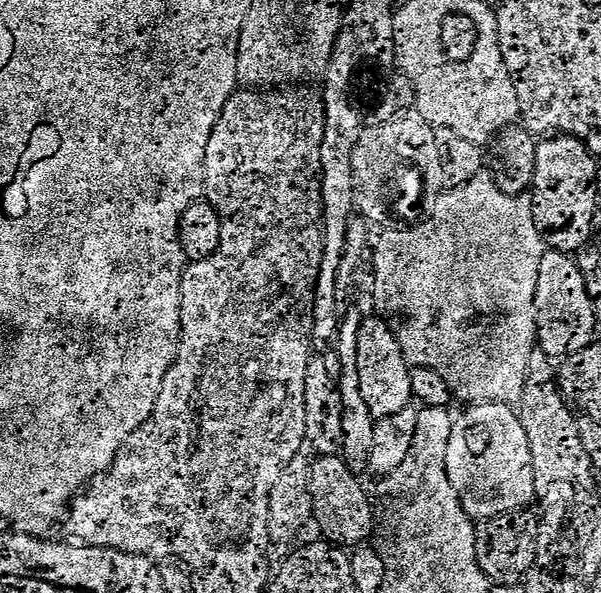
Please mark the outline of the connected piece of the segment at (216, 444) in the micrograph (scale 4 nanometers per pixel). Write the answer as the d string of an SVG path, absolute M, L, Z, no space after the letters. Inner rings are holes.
M238 91L231 95L231 99L227 99L227 103L223 107L223 111L219 115L219 119L215 123L215 131L211 135L211 139L207 143L207 155L205 156L205 196L204 200L209 202L211 207L215 207L215 211L221 220L221 242L215 251L215 255L211 255L202 261L194 261L186 264L181 275L181 342L177 348L177 357L173 361L173 366L167 371L167 375L163 379L163 387L159 391L159 399L155 403L155 411L150 415L149 421L143 423L135 432L129 436L123 443L123 447L119 447L119 451L115 455L113 465L106 473L100 473L94 481L90 481L83 495L73 498L68 510L67 521L69 517L69 525L73 528L73 533L78 542L94 545L96 549L114 549L115 551L123 551L131 555L139 555L147 557L152 562L173 562L174 559L183 557L185 553L191 549L189 545L199 545L199 549L205 549L205 545L271 545L269 539L269 496L275 487L275 483L279 483L279 475L283 475L283 471L287 467L287 463L291 463L291 459L295 459L295 455L302 452L303 446L306 444L305 439L305 392L307 391L307 367L311 360L311 352L309 353L309 345L311 346L311 322L313 320L313 300L315 299L315 287L319 279L319 267L323 259L323 247L325 246L325 230L321 219L321 144L323 143L323 131L325 130L325 103L320 92L313 93L308 97L305 91ZM189 535L189 545L165 545L165 539L175 539L175 537L185 537Z

